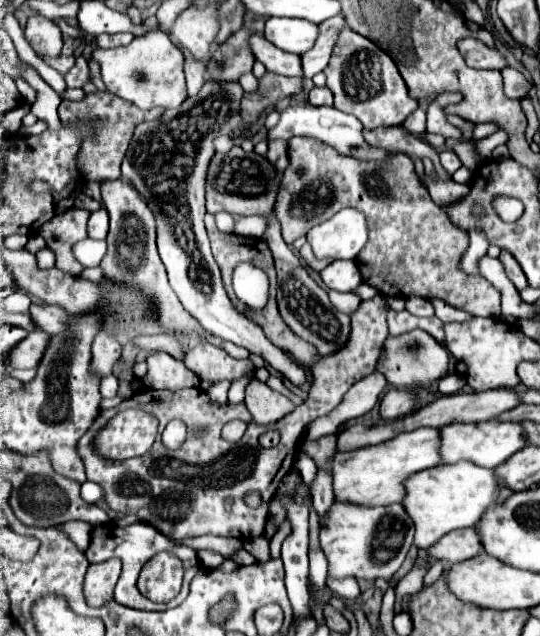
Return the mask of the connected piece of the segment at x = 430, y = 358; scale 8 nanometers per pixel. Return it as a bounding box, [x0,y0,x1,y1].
[377,330,449,388]

